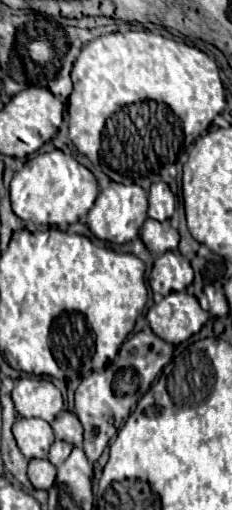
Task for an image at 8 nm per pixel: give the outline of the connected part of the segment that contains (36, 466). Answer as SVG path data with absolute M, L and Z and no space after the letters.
M31 460L29 480L37 490L49 490L55 482L55 466L49 460Z

